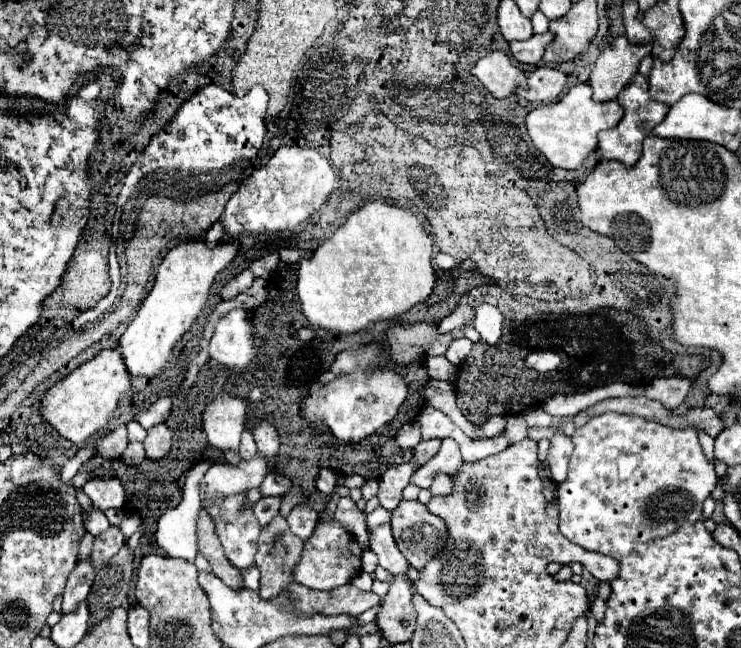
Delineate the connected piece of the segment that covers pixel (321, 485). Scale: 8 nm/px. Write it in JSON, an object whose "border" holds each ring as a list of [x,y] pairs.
{"border":[[[328,468],[320,470],[320,474],[316,478],[316,490],[322,494],[332,494],[334,488],[336,488],[336,474]]]}

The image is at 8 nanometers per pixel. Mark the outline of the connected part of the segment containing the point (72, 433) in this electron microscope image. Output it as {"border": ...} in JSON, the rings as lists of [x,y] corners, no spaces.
{"border":[[[102,350],[96,358],[84,362],[44,392],[40,400],[40,414],[62,438],[74,444],[84,444],[108,424],[118,400],[126,392],[130,392],[130,374],[122,364],[122,356],[118,350]]]}

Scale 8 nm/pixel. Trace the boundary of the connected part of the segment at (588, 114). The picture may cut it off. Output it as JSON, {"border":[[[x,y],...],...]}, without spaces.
{"border":[[[576,84],[568,90],[568,94],[562,100],[532,110],[526,116],[526,128],[534,146],[548,158],[552,166],[564,170],[576,170],[586,160],[586,156],[592,150],[596,150],[598,144],[596,134],[600,130],[614,128],[622,120],[622,114],[624,110],[618,104],[618,100],[594,102],[590,84]]]}

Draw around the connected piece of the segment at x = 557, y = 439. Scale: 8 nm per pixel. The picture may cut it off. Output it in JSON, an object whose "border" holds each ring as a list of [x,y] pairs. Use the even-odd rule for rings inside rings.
{"border":[[[556,430],[550,438],[550,450],[548,450],[548,466],[552,468],[552,480],[560,484],[566,478],[568,472],[568,460],[572,456],[572,438],[566,436],[562,430]]]}

